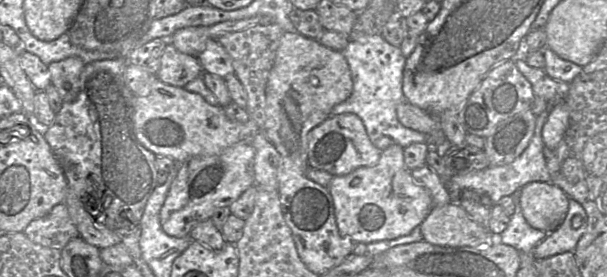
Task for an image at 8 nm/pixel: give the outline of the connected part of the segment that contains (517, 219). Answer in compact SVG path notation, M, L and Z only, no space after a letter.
M515 191L510 197L513 201L514 211L509 216L509 223L506 229L496 235L496 241L515 248L521 255L530 254L547 234L532 228L525 221L519 203L519 191Z

